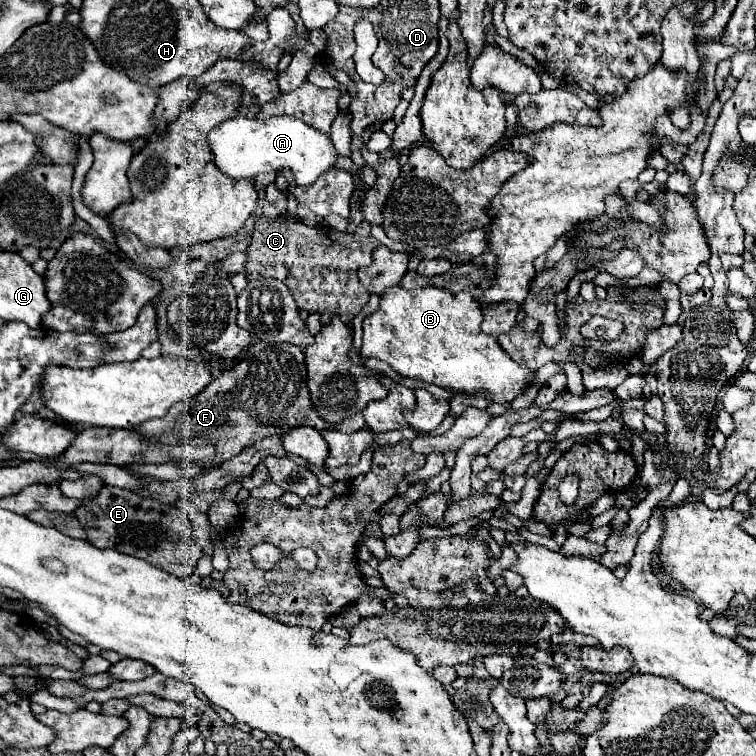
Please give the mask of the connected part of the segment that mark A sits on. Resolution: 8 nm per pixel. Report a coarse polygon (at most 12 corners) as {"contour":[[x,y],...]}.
{"contour":[[232,117],[208,133],[232,179],[290,169],[312,185],[330,137],[296,117]]}

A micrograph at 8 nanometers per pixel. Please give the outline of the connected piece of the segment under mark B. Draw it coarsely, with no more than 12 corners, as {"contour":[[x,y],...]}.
{"contour":[[388,287],[362,357],[514,401],[536,377],[480,329],[472,295]]}

